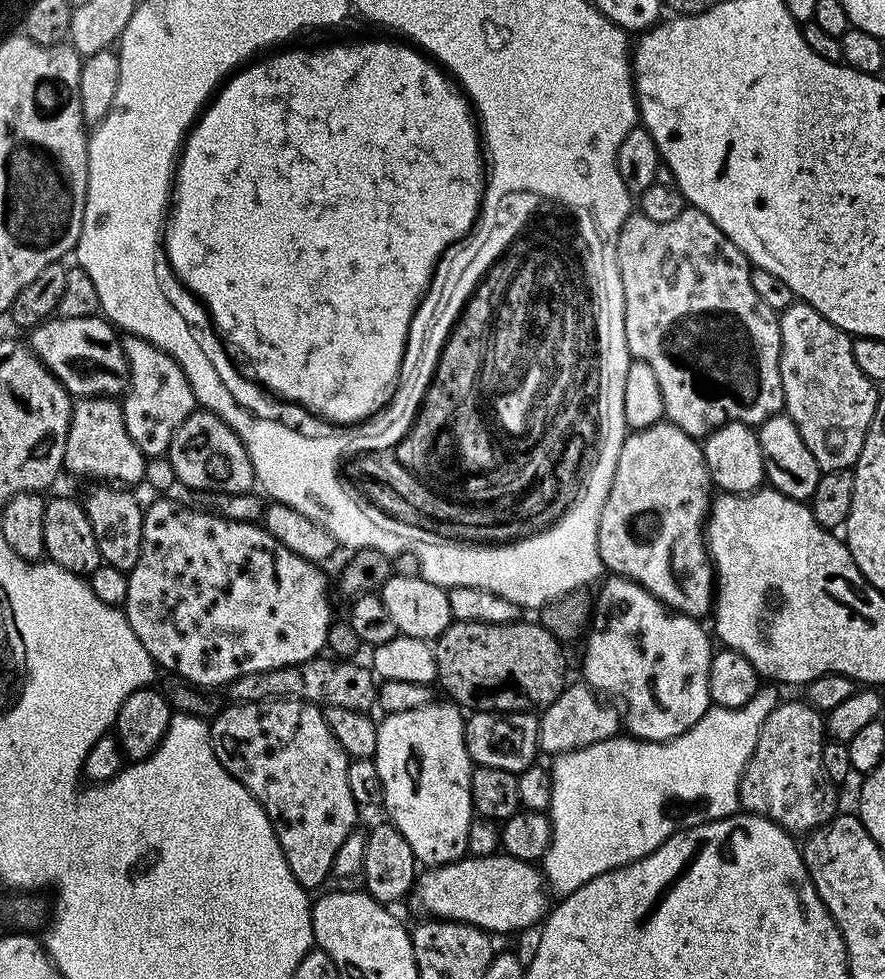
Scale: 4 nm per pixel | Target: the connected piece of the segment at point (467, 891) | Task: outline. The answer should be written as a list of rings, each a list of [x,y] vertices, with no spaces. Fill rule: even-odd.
[[[507,854],[495,856],[474,856],[461,858],[453,864],[437,864],[421,871],[416,877],[414,897],[422,911],[438,920],[457,920],[463,924],[473,924],[489,934],[496,932],[516,932],[519,928],[539,925],[549,911],[549,893],[541,869],[535,863],[519,860]]]

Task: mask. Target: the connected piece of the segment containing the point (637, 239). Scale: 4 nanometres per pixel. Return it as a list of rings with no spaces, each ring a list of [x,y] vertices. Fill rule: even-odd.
[[[691,206],[685,207],[678,218],[670,222],[650,222],[650,218],[639,214],[630,214],[618,234],[616,243],[616,265],[624,291],[626,302],[626,346],[630,350],[633,360],[646,362],[650,370],[658,378],[658,390],[662,390],[662,402],[664,403],[664,415],[667,423],[678,426],[686,434],[703,438],[711,434],[716,428],[724,424],[751,424],[759,426],[766,422],[766,418],[781,415],[785,411],[784,391],[782,390],[782,374],[780,373],[780,318],[777,312],[770,310],[762,298],[754,290],[752,281],[753,265],[749,264],[744,252],[702,214],[702,210]]]

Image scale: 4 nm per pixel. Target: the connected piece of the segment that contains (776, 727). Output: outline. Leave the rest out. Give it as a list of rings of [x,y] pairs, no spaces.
[[[807,699],[780,702],[762,722],[745,772],[741,776],[739,807],[745,813],[765,816],[787,832],[807,834],[837,815],[836,792],[822,766],[826,720]]]

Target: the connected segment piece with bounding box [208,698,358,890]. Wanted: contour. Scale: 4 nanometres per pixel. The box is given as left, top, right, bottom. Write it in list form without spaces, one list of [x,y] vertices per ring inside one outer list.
[[[285,698],[282,700],[260,700],[256,704],[237,704],[232,702],[227,706],[229,708],[221,707],[217,711],[208,730],[212,739],[214,754],[218,758],[220,765],[235,780],[242,782],[246,786],[246,790],[260,803],[262,810],[270,818],[272,829],[276,831],[276,837],[282,846],[282,854],[290,866],[290,874],[294,874],[294,878],[298,878],[298,882],[303,888],[313,890],[312,888],[318,887],[324,879],[329,879],[332,876],[332,863],[334,862],[334,854],[338,854],[338,846],[342,846],[342,842],[346,842],[346,838],[357,827],[356,812],[358,813],[358,805],[354,802],[354,794],[350,794],[349,784],[346,783],[346,770],[348,769],[350,757],[344,753],[342,746],[338,746],[338,738],[334,738],[334,734],[330,734],[330,726],[326,726],[326,718],[323,711],[315,704],[308,704],[304,700]]]

